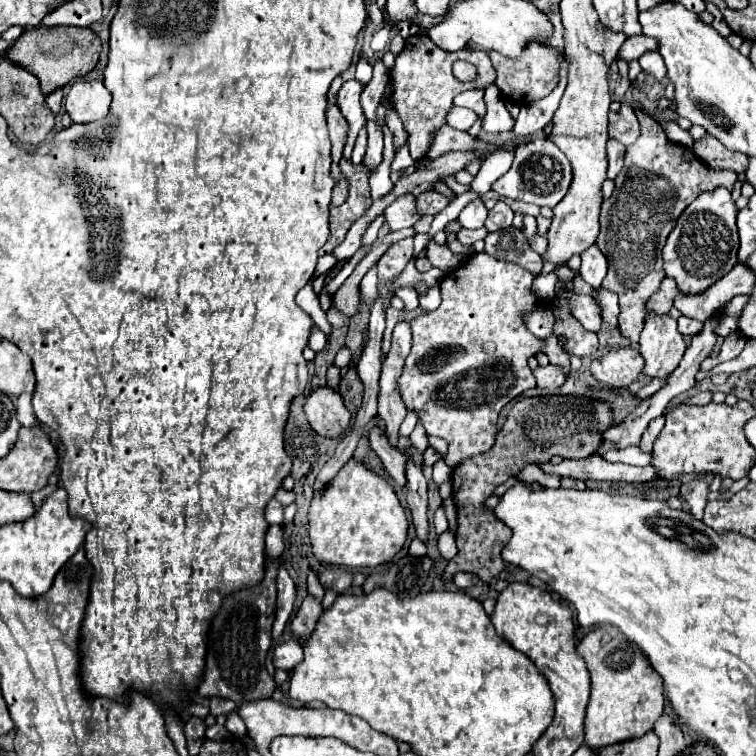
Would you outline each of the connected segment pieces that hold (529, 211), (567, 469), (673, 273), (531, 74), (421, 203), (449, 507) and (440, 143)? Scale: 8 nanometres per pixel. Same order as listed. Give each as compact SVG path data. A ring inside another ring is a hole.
M496 195L496 198L507 203L511 207L511 209L513 209L514 212L520 212L522 214L531 215L534 217L540 215L540 207L534 204L529 204L521 200L513 200L498 195Z
M593 453L585 459L563 459L559 465L553 463L537 463L545 473L559 475L559 477L571 477L581 481L627 481L627 483L645 483L653 481L659 475L655 473L655 467L633 467L625 463L607 463L599 453Z
M725 187L701 193L681 215L667 237L663 247L665 275L677 281L679 291L683 293L699 293L699 289L707 289L719 277L727 275L737 263L739 249L739 233L737 233L737 207L731 199L731 191Z
M527 43L523 53L515 59L505 57L495 51L491 51L489 57L491 57L491 63L497 71L495 85L501 89L501 95L505 99L511 99L517 105L529 105L529 103L535 103L535 101L547 97L559 83L561 55L555 55L555 49L545 47L541 43Z
M425 191L415 197L415 207L419 215L435 215L449 203L449 197L437 191Z
M449 497L443 501L445 507L445 515L448 520L449 528L455 533L457 532L457 509L452 497Z
M443 125L439 133L435 133L435 139L431 141L431 149L427 151L429 159L437 159L439 155L447 151L479 151L481 155L490 156L499 149L511 149L515 151L519 147L519 141L507 141L507 143L492 143L471 137L469 133L451 129L449 125Z

